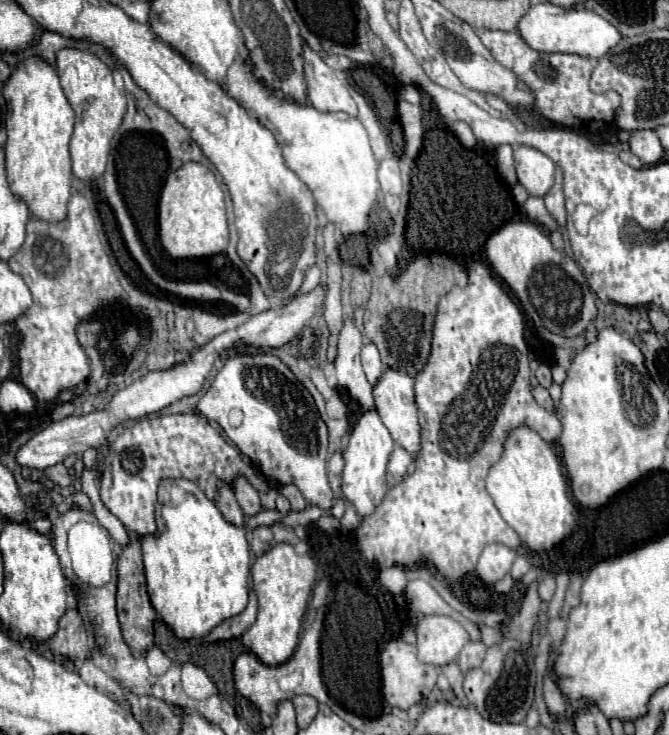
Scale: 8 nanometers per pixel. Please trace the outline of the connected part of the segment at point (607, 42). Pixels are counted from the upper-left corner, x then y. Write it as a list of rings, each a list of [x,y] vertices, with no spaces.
[[[550,2],[534,4],[530,6],[528,14],[520,20],[518,30],[524,42],[528,42],[528,46],[532,46],[538,52],[566,52],[586,58],[602,58],[610,48],[614,48],[624,38],[614,24],[610,24],[596,12],[586,10],[580,4],[572,8],[554,6]]]

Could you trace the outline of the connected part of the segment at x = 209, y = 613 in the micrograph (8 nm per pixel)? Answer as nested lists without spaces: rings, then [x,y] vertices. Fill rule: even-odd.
[[[180,480],[180,482],[174,482],[174,490],[178,490],[178,494],[184,494],[184,502],[156,502],[156,522],[158,522],[158,528],[154,534],[146,534],[140,538],[142,542],[142,554],[144,554],[144,572],[146,572],[146,582],[148,582],[148,594],[150,594],[150,602],[154,606],[154,610],[158,612],[158,616],[174,630],[174,634],[178,638],[202,638],[206,636],[212,628],[216,628],[222,620],[228,620],[236,614],[240,614],[244,610],[244,606],[248,604],[248,574],[250,574],[250,546],[246,542],[246,536],[244,536],[244,530],[228,520],[224,520],[222,512],[218,510],[218,506],[206,498],[206,494],[194,484],[194,482],[188,482],[188,480]]]

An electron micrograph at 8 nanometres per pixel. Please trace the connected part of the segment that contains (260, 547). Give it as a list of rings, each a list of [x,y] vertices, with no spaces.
[[[258,526],[258,528],[252,530],[252,542],[250,542],[250,546],[252,546],[252,550],[254,550],[256,556],[260,556],[264,550],[268,550],[270,542],[272,542],[272,530],[270,530],[270,526]]]

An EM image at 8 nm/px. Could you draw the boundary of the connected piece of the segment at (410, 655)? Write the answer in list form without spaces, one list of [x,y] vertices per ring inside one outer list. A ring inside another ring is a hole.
[[[392,640],[386,644],[386,648],[380,654],[380,668],[382,668],[382,694],[384,700],[390,706],[408,710],[410,706],[424,700],[424,686],[432,684],[436,686],[436,668],[430,664],[424,664],[416,656],[416,646],[406,644],[404,640]]]

